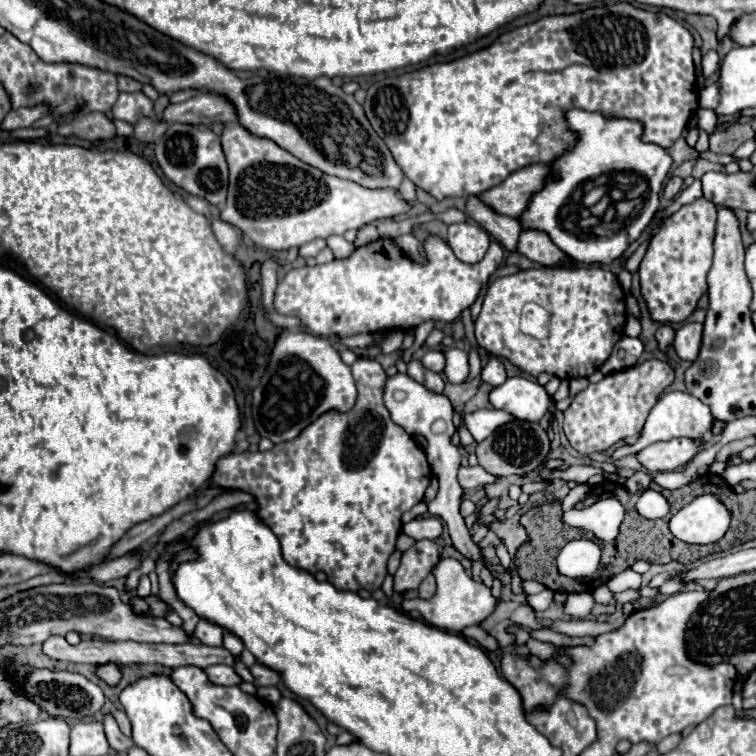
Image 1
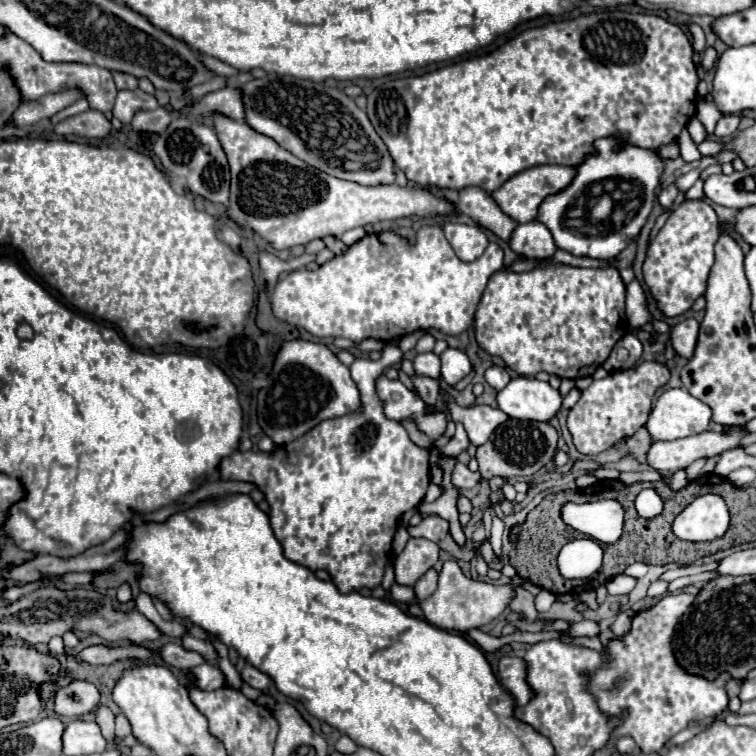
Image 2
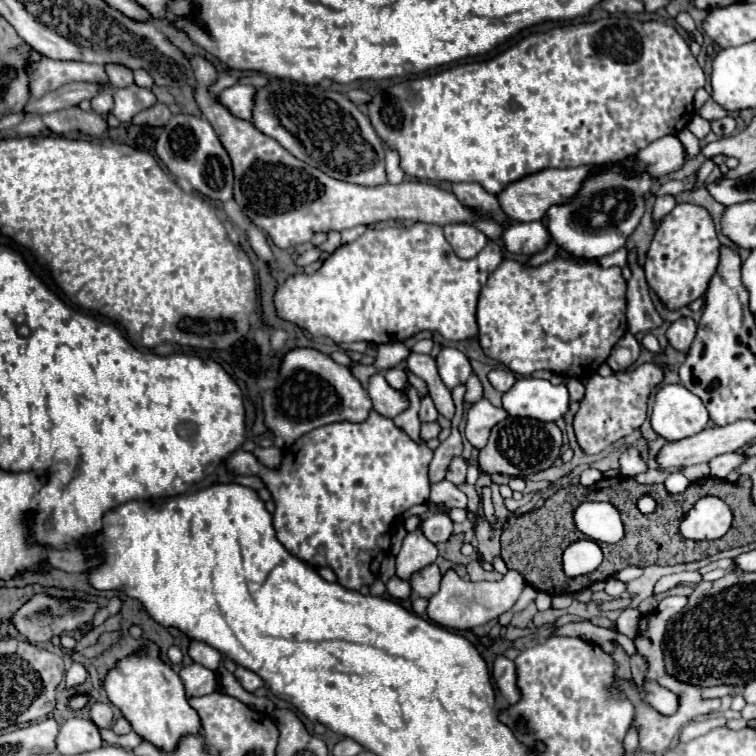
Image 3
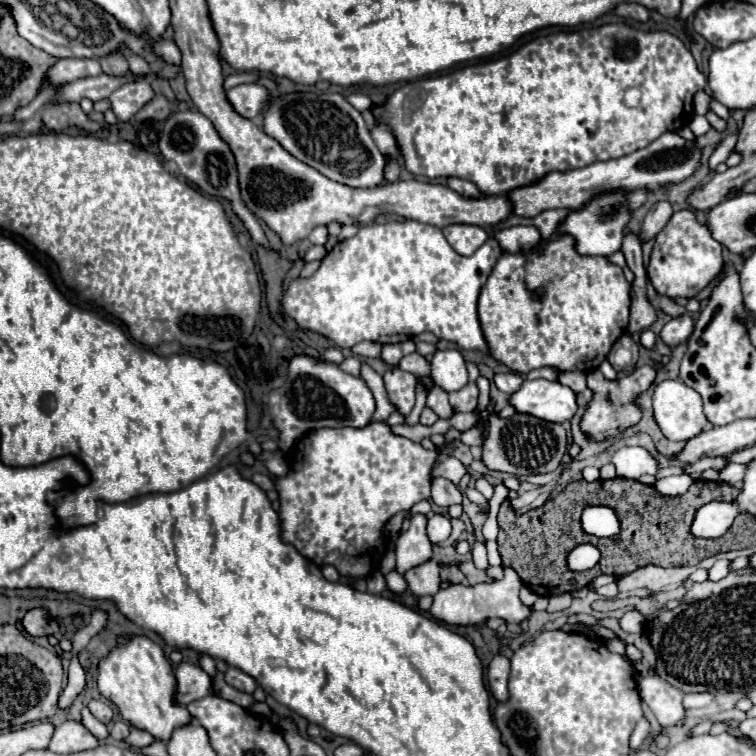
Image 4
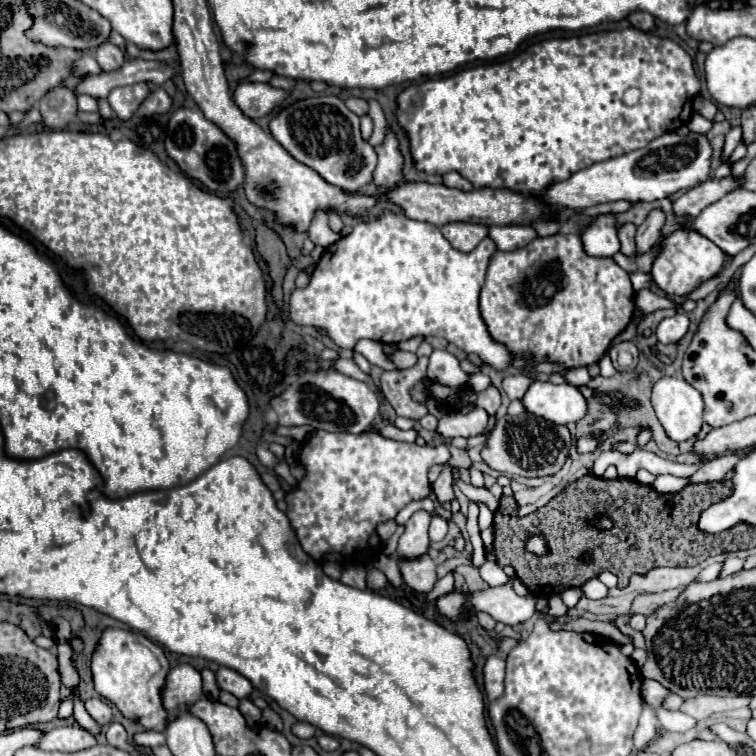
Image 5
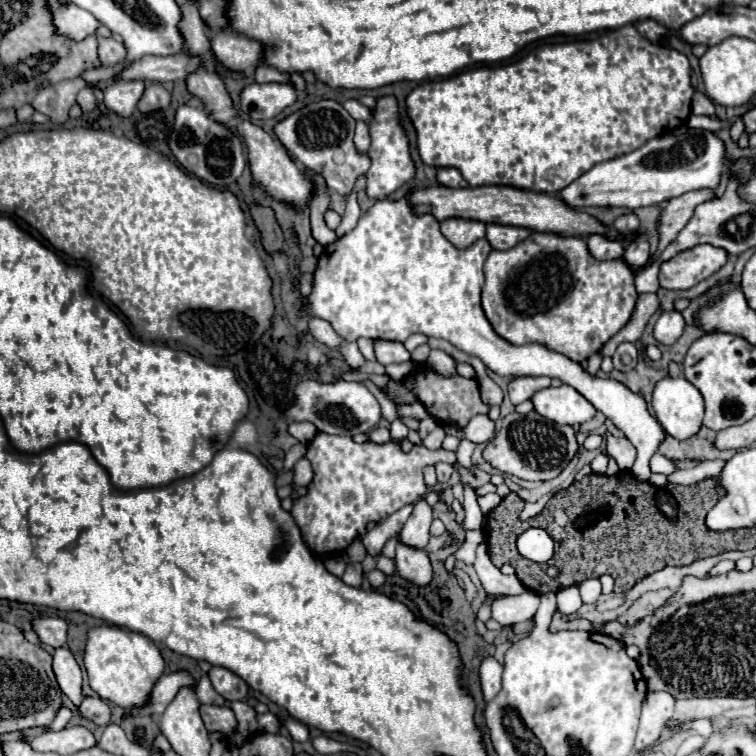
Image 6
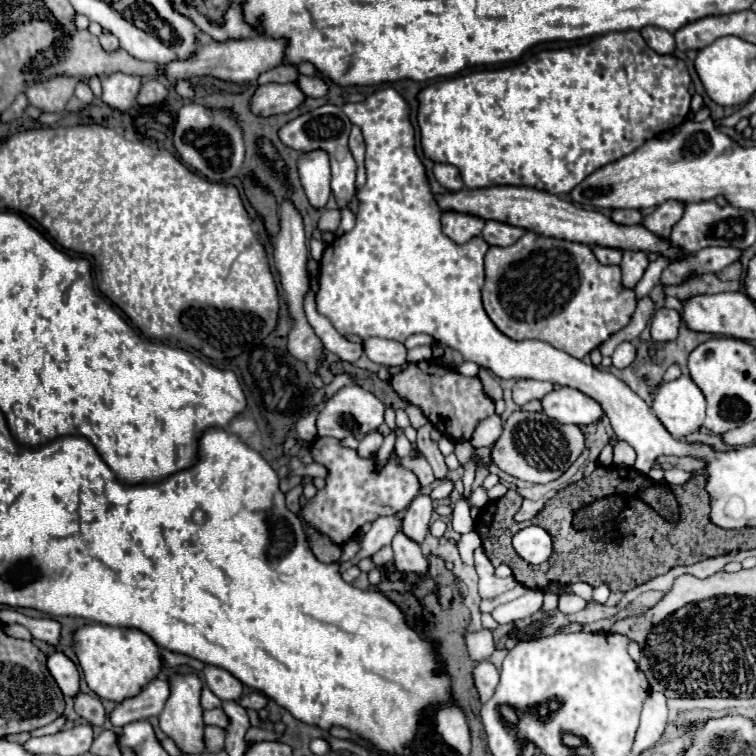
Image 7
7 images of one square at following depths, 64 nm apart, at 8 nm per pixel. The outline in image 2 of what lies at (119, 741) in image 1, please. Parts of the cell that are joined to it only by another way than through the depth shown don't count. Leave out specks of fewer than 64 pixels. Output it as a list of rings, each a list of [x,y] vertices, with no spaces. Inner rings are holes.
[[[100,706],[98,710],[96,710],[96,722],[98,722],[98,726],[100,726],[100,730],[102,730],[102,736],[112,744],[112,746],[118,746],[118,736],[116,736],[116,732],[114,732],[114,714],[112,714],[112,710],[110,708],[106,708],[106,706]]]

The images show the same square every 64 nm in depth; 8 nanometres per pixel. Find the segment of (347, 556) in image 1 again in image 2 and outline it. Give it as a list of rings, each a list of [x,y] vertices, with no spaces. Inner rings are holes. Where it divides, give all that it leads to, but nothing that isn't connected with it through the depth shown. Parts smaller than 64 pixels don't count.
[[[358,358],[350,372],[360,390],[360,410],[320,422],[298,440],[276,446],[272,452],[232,452],[220,462],[222,480],[252,482],[264,492],[270,506],[270,526],[284,548],[284,556],[304,568],[316,572],[324,568],[340,592],[358,592],[360,588],[376,588],[382,584],[392,538],[398,518],[418,506],[430,484],[428,450],[418,448],[402,424],[388,420],[376,394],[376,380],[384,372],[380,360]]]

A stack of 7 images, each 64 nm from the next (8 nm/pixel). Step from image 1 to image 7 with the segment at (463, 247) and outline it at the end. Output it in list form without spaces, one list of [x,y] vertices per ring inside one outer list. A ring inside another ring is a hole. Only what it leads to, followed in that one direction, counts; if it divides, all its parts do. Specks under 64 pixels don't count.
[[[444,212],[442,214],[442,232],[456,244],[466,244],[474,236],[480,236],[484,228],[484,220],[460,214],[460,212]]]

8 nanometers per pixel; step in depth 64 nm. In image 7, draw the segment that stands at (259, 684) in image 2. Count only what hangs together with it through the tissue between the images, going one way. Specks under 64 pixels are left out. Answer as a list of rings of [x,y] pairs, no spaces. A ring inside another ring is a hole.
[[[206,666],[204,668],[204,678],[208,688],[220,698],[220,700],[240,700],[244,684],[232,676],[228,670],[218,668],[218,666]]]

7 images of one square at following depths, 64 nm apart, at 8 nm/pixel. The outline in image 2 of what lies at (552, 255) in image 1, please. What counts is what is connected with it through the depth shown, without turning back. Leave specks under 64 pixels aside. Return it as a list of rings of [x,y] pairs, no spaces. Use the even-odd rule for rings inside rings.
[[[536,220],[518,224],[516,232],[512,234],[510,248],[516,254],[522,254],[524,258],[532,258],[532,260],[546,260],[552,258],[556,252],[556,244],[552,242],[550,230]]]

